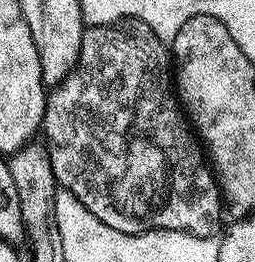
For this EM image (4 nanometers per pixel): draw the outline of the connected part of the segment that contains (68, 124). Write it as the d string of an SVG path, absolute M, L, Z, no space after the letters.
M117 24L85 29L75 69L47 95L42 138L57 183L118 232L138 234L168 225L207 233L222 226L220 187L176 97L169 47L148 26Z

